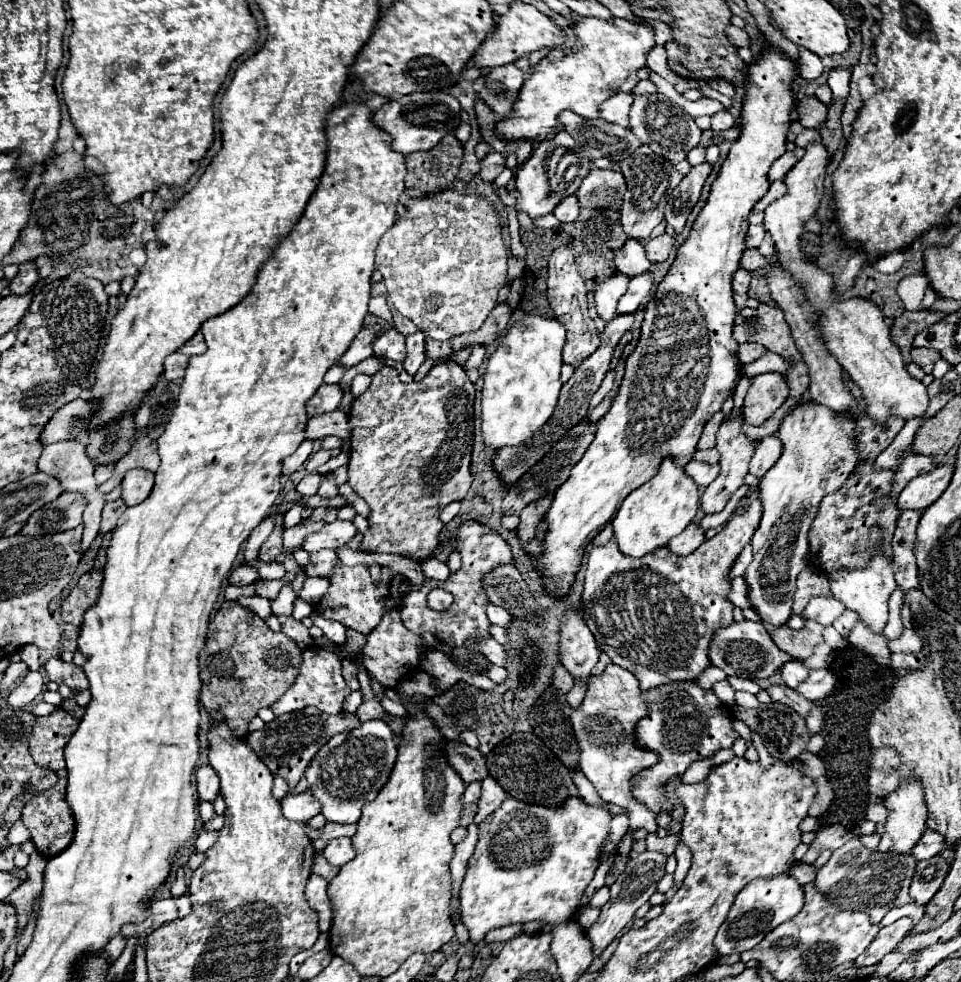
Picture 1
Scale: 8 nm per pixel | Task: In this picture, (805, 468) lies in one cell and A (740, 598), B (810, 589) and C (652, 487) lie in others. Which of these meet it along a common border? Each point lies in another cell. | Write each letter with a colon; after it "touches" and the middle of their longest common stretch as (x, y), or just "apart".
A: touches (747, 590)
B: touches (795, 588)
C: apart

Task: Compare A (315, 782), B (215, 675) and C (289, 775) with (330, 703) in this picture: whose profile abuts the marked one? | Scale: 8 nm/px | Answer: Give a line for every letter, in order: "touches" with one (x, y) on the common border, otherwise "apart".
A: apart
B: touches (293, 682)
C: touches (309, 706)

